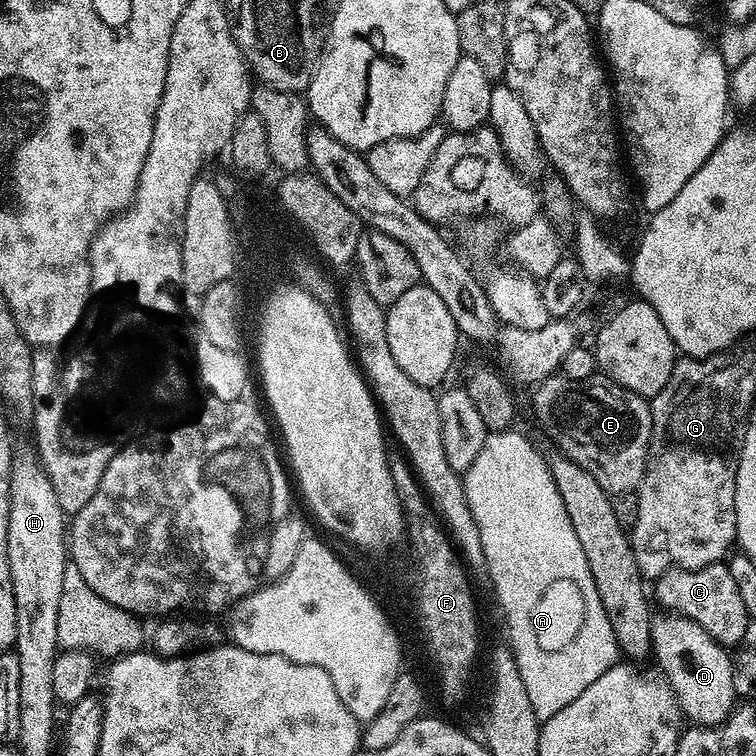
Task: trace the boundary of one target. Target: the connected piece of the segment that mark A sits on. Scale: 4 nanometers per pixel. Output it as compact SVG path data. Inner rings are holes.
M517 430L507 432L489 432L478 458L474 458L474 466L463 473L464 493L470 506L470 514L478 526L478 538L482 538L482 554L486 565L486 573L492 579L492 588L496 591L496 600L504 611L504 620L508 623L510 647L516 658L516 665L522 674L522 686L526 686L526 694L530 694L530 706L536 708L536 719L543 722L554 718L562 706L570 706L590 682L602 678L606 670L610 670L618 662L621 655L618 642L614 638L614 630L610 630L610 618L606 618L606 610L602 610L602 598L598 598L598 586L594 586L594 574L590 574L590 562L586 562L586 553L582 550L582 542L578 542L578 534L574 534L574 526L570 526L570 514L566 514L566 506L562 506L562 494L558 494L558 486L554 486L554 478L548 469L547 459Z

